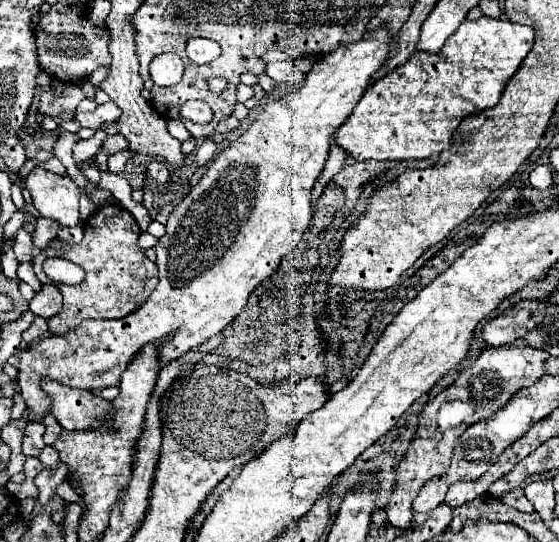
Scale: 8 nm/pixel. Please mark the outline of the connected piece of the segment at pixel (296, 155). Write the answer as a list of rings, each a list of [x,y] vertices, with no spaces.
[[[386,26],[366,32],[360,42],[342,46],[334,54],[314,62],[300,90],[272,100],[260,110],[260,114],[252,120],[252,126],[248,126],[224,152],[218,154],[202,180],[170,214],[166,234],[154,246],[158,254],[156,266],[160,270],[160,282],[138,310],[118,320],[84,320],[78,330],[64,336],[42,338],[32,348],[20,352],[18,380],[30,420],[42,422],[50,412],[52,400],[40,388],[40,380],[50,378],[64,386],[84,390],[118,386],[122,372],[146,344],[160,342],[156,358],[160,364],[168,364],[222,332],[238,316],[238,312],[248,304],[254,288],[274,274],[280,260],[298,246],[302,234],[306,232],[312,218],[310,192],[324,170],[330,136],[352,114],[354,106],[368,88],[370,76],[386,62],[388,48],[392,44],[394,36]]]

